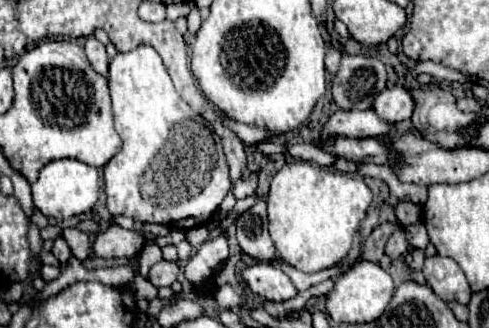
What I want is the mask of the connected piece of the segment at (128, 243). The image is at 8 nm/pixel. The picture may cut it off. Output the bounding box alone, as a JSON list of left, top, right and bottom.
[94,225,144,259]

